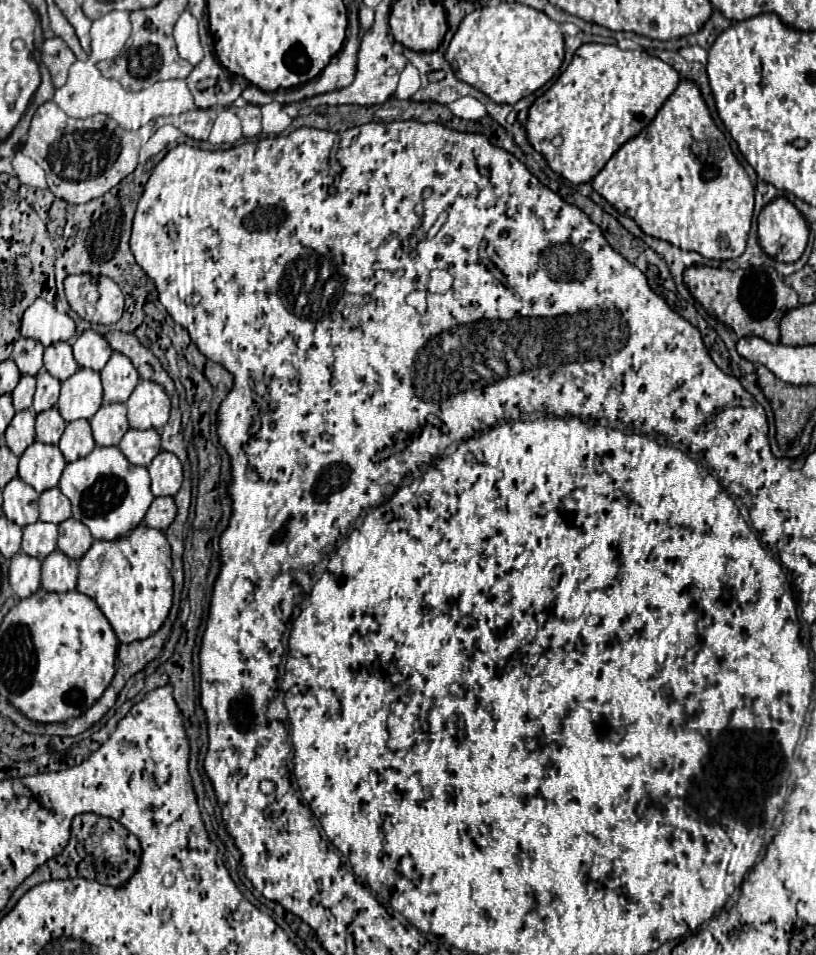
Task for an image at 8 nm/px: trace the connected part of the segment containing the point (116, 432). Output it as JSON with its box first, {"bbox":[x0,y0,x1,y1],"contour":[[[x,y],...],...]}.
{"bbox":[90,404,130,446],"contour":[[[102,404],[90,420],[94,440],[98,446],[116,446],[122,434],[130,428],[126,420],[126,404]]]}

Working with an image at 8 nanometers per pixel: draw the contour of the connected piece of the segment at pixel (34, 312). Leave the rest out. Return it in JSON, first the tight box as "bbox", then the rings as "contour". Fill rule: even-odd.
{"bbox":[22,298,76,346],"contour":[[[38,298],[24,312],[22,318],[24,338],[38,338],[38,342],[50,346],[54,342],[70,340],[74,332],[76,332],[74,320],[68,314],[60,314],[54,308],[54,304],[46,302],[44,298]]]}

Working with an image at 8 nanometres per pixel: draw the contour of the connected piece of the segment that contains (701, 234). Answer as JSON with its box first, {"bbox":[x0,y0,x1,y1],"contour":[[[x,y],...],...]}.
{"bbox":[592,80,754,260],"contour":[[[680,80],[678,88],[662,104],[656,118],[606,162],[592,180],[592,186],[620,214],[630,216],[646,234],[662,238],[672,246],[698,252],[712,260],[738,258],[746,248],[754,210],[754,186],[734,156],[728,140],[714,124],[710,110],[692,80]]]}

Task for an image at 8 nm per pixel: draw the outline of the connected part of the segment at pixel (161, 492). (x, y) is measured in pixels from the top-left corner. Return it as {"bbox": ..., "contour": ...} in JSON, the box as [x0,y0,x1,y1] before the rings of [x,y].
{"bbox":[148,450,182,496],"contour":[[[162,450],[148,466],[154,496],[174,496],[182,486],[182,464],[176,454]]]}

